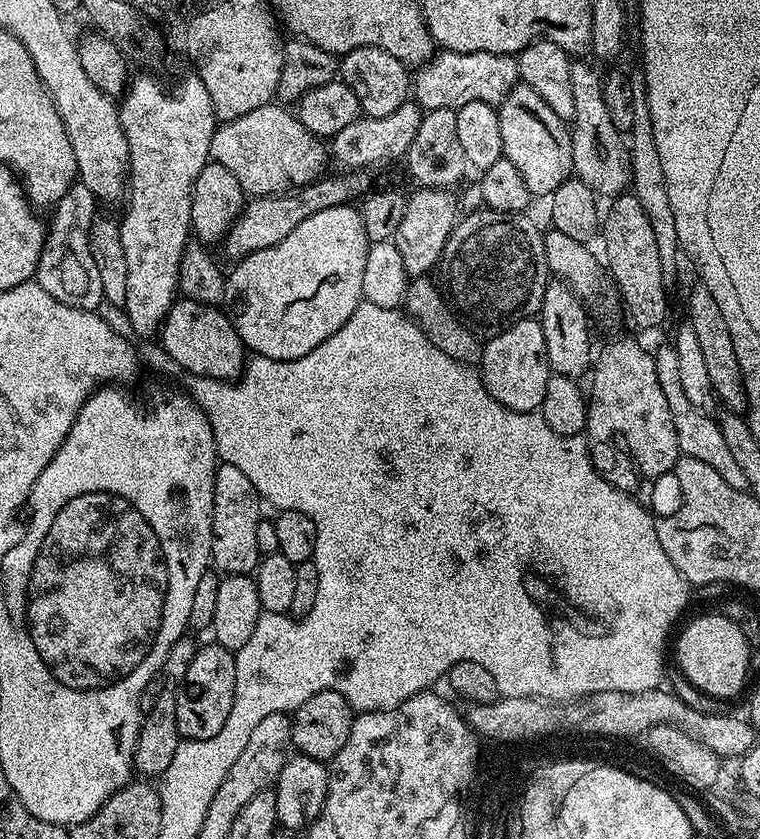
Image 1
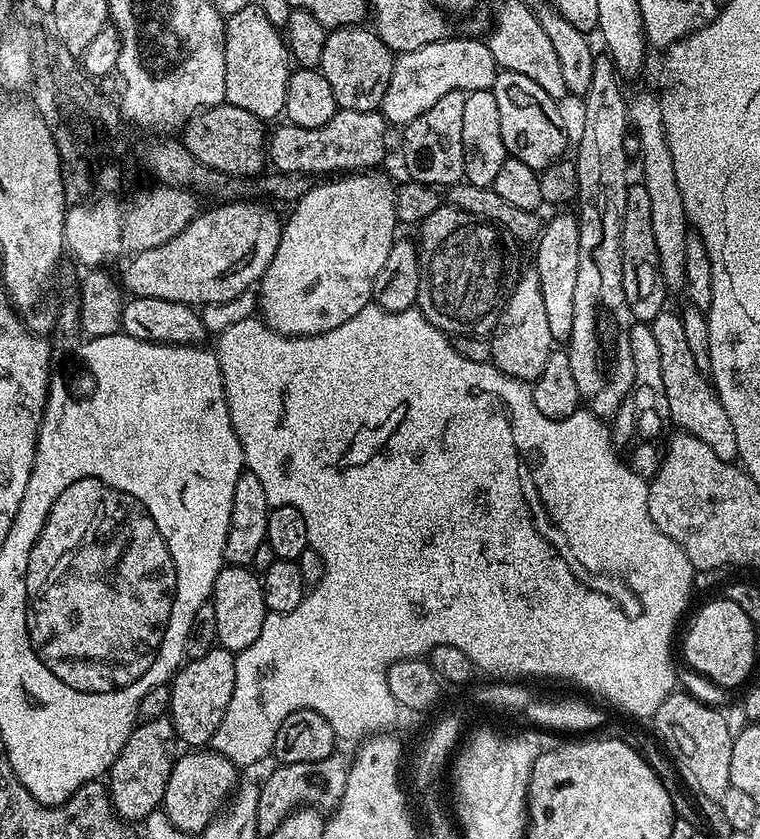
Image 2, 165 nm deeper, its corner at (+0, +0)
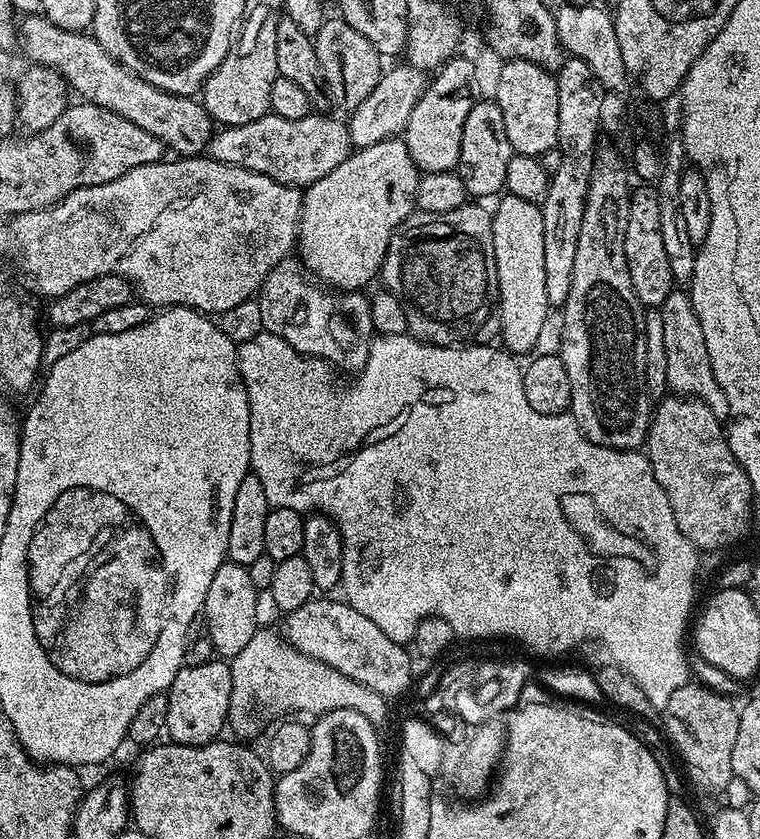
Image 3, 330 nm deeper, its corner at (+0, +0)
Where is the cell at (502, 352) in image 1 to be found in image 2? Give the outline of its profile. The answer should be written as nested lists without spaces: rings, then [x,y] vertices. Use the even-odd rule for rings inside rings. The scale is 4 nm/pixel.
[[[535,270],[521,271],[520,281],[514,286],[492,334],[491,363],[510,378],[536,381],[546,366],[546,358],[554,350],[554,341],[546,319],[546,306],[542,303],[542,286]]]

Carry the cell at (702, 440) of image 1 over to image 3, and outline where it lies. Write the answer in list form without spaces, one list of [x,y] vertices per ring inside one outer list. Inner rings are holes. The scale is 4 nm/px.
[[[674,290],[659,306],[662,314],[662,338],[666,350],[666,362],[662,372],[668,379],[673,393],[691,396],[701,400],[710,408],[710,414],[721,418],[728,416],[728,403],[722,386],[718,386],[718,378],[712,369],[710,354],[706,350],[706,334],[702,334],[702,326],[698,322],[698,314],[692,305],[691,295],[684,290]]]

